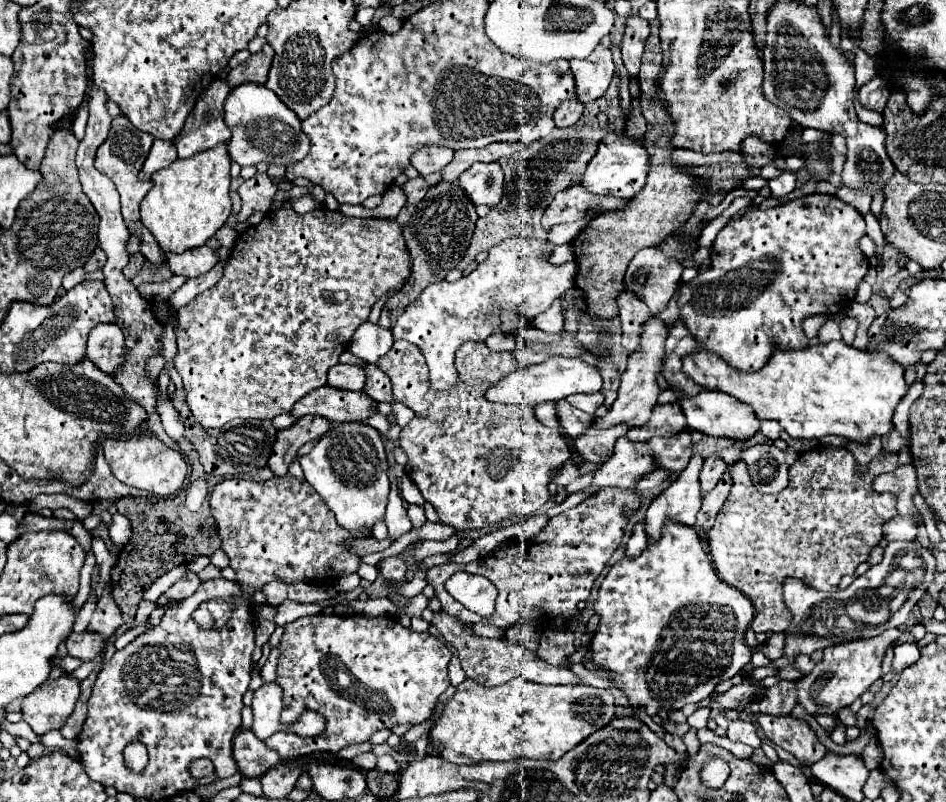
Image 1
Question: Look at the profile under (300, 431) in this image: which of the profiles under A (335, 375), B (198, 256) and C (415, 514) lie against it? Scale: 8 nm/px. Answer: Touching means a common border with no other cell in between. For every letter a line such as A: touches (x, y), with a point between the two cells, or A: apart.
A: apart
B: apart
C: apart

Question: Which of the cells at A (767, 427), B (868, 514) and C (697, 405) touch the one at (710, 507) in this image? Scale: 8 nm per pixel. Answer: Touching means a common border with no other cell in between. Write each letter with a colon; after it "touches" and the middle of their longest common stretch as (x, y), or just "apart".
A: apart
B: touches (724, 502)
C: apart

